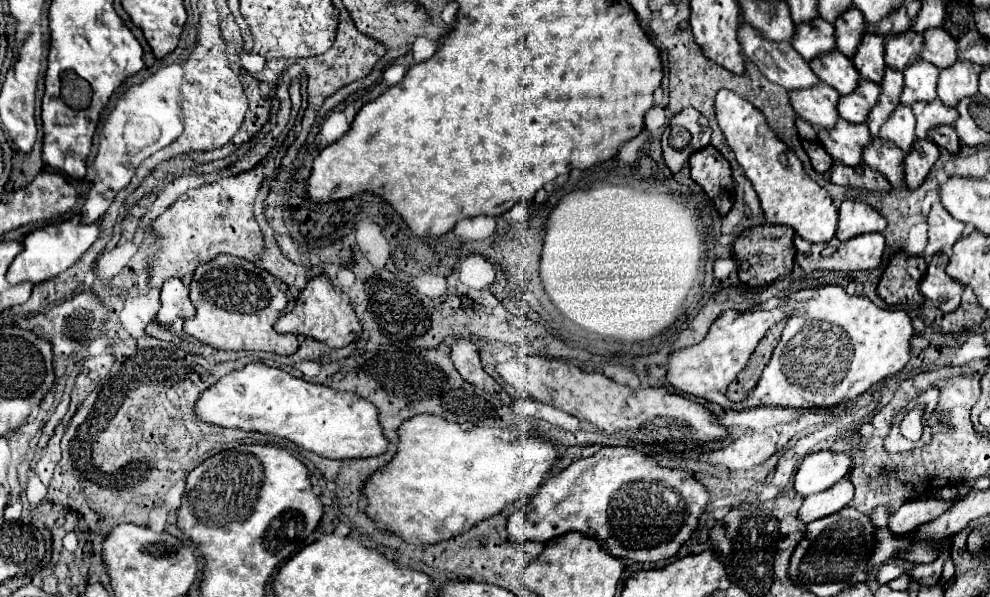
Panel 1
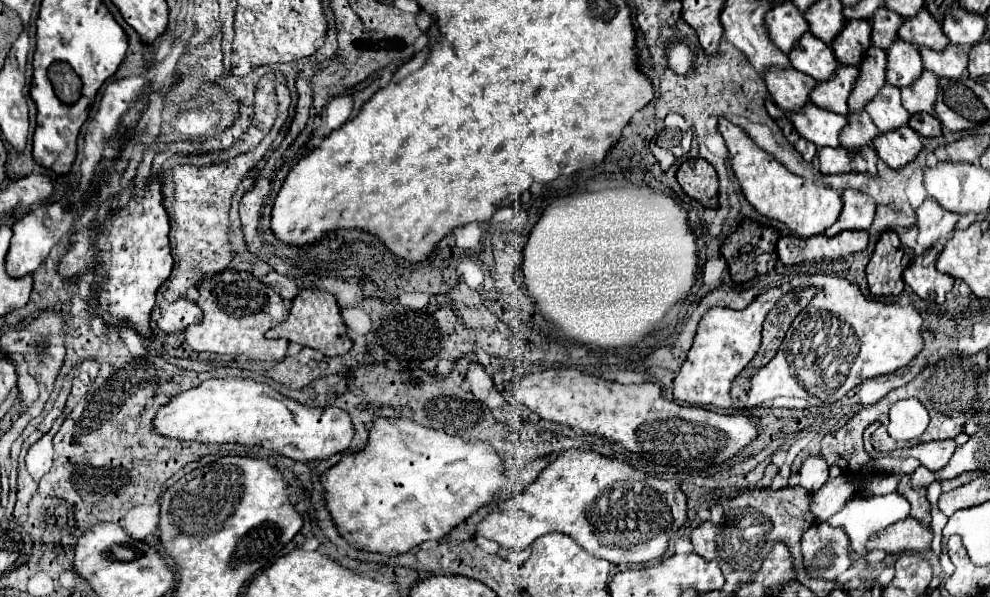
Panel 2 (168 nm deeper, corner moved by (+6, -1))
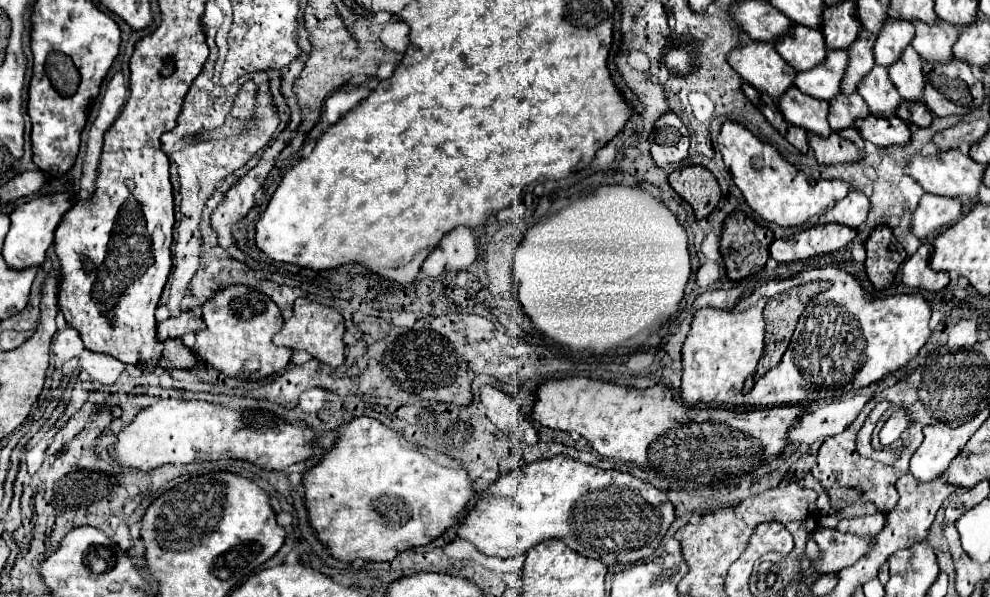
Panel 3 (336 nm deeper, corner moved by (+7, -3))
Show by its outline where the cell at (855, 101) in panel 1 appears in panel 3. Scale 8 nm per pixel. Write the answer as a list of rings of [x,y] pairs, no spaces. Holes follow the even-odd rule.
[[[829,51],[821,67],[813,67],[813,71],[797,71],[793,85],[811,97],[829,101],[841,91],[841,79],[845,75],[847,61],[847,51]]]

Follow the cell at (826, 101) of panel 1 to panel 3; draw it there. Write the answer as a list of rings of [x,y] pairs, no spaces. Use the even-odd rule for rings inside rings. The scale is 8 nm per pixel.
[[[749,41],[729,51],[729,65],[755,89],[779,99],[795,79],[795,69],[775,51],[773,43]]]

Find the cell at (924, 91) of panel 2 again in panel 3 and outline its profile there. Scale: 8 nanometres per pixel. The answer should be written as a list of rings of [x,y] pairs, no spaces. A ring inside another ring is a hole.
[[[911,45],[901,53],[901,59],[889,67],[889,77],[903,99],[921,101],[925,79],[921,71],[921,57],[913,51]]]

